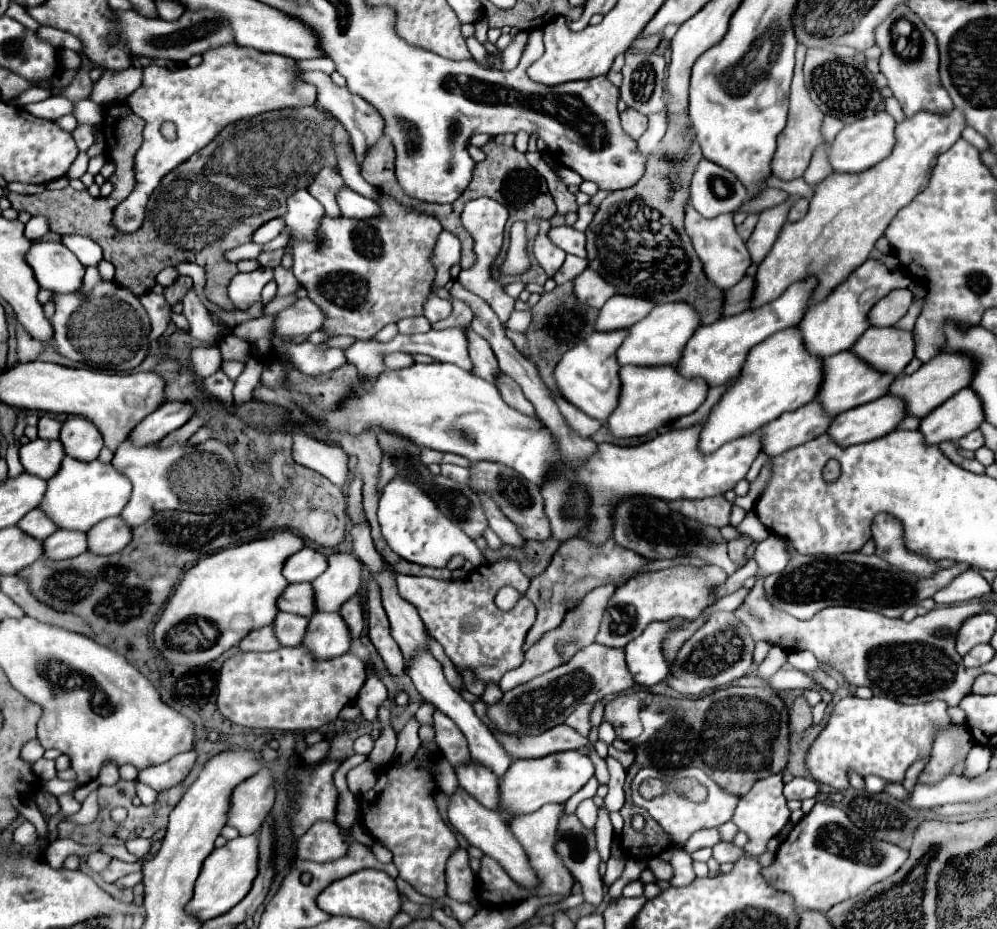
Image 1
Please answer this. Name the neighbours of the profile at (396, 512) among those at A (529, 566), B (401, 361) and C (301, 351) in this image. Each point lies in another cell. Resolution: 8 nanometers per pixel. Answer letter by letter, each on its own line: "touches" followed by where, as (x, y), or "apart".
A: touches (484, 557)
B: apart
C: apart

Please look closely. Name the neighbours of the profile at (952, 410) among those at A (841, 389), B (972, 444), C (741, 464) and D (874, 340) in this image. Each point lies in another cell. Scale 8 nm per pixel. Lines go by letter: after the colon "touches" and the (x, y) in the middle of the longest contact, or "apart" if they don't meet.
A: apart
B: touches (965, 434)
C: apart
D: apart

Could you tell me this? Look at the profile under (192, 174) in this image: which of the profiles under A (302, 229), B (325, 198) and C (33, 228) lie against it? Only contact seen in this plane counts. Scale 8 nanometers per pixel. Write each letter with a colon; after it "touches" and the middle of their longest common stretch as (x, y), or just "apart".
A: touches (289, 196)
B: touches (320, 170)
C: touches (45, 219)

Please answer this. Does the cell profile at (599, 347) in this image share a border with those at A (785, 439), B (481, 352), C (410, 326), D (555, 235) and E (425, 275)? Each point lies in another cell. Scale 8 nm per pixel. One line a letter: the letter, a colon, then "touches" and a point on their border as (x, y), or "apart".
A: apart
B: apart
C: apart
D: apart
E: apart

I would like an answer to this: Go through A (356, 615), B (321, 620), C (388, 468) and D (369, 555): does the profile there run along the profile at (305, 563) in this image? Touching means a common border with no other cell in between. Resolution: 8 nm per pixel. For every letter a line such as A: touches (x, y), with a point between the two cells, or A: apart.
A: apart
B: apart
C: apart
D: apart

